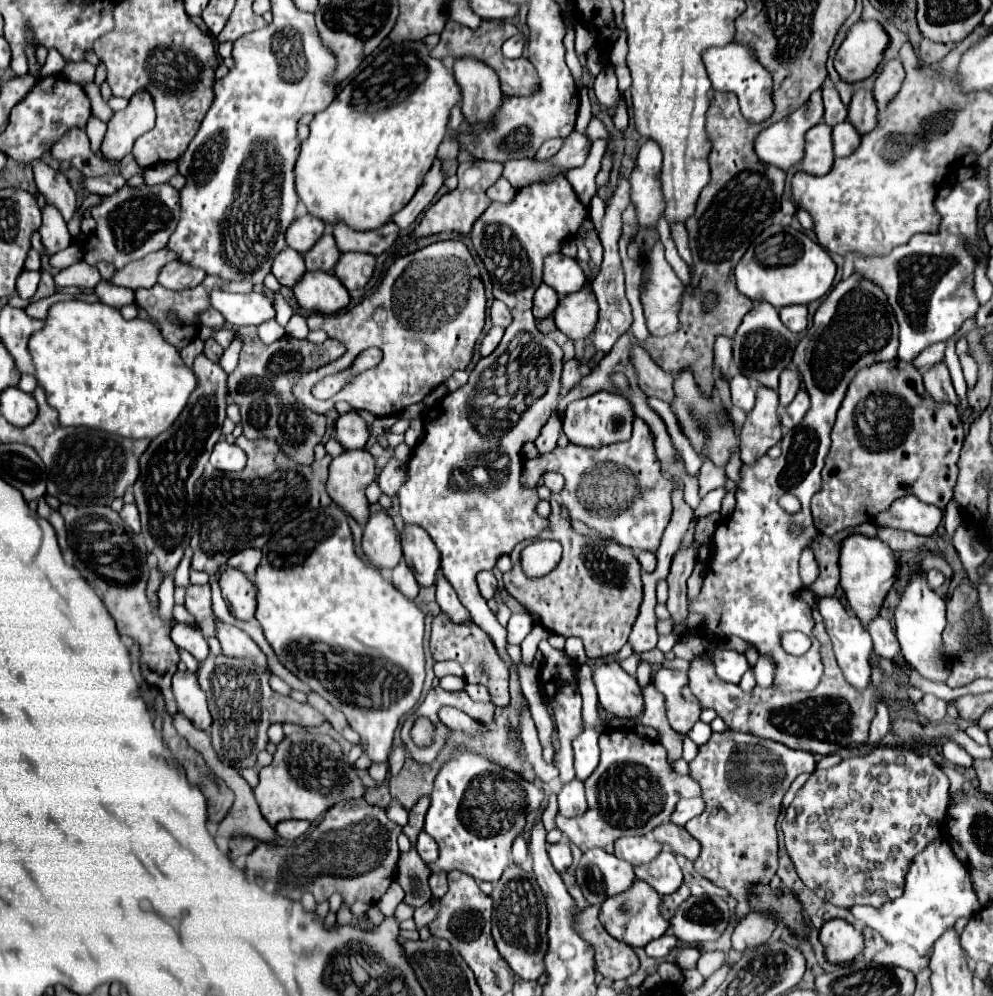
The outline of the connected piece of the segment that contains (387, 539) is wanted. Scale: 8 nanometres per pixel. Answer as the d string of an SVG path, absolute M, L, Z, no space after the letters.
M384 510L374 512L364 526L362 550L376 568L394 568L402 560L398 530Z

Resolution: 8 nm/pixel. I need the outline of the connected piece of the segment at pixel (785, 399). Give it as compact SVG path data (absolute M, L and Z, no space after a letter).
M786 368L780 374L780 386L778 386L778 396L780 396L780 412L794 400L796 392L800 390L800 374L792 368Z

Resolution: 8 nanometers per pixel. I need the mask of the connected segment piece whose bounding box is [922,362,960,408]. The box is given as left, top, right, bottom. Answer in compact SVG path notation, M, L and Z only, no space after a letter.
M938 362L932 368L922 370L922 376L924 376L924 388L926 388L926 392L936 402L948 402L948 404L954 404L956 408L960 406L958 394L954 392L950 374L948 374L948 368L946 368L944 362Z

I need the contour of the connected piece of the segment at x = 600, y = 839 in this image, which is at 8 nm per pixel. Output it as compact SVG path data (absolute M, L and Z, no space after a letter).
M610 728L600 736L600 750L600 764L584 782L588 800L586 814L582 818L556 816L558 830L582 852L590 848L612 852L614 840L622 836L646 836L670 818L678 800L700 796L698 784L690 776L670 770L666 750L658 740L640 738L630 728Z

